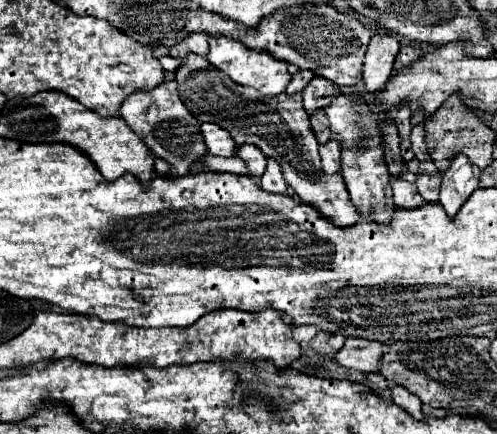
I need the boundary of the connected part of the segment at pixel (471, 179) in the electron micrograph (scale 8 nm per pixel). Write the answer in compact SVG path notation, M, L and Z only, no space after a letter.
M458 155L450 159L448 169L442 173L440 185L440 205L446 209L450 217L458 213L458 209L466 203L470 193L478 189L480 169L470 163L466 155Z

